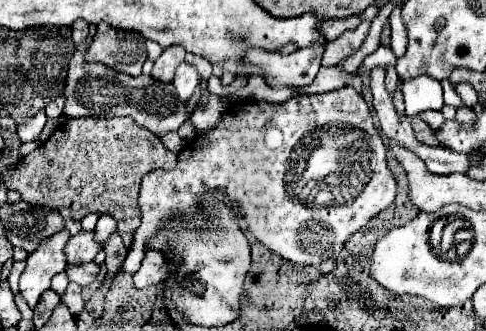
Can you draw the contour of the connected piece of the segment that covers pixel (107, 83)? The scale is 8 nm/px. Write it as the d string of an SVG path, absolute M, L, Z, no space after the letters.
M89 41L79 45L69 63L67 83L63 89L63 95L65 95L63 115L67 119L127 115L127 117L133 117L139 125L143 125L157 137L161 137L167 131L177 131L185 121L189 121L191 113L187 111L187 103L179 101L175 87L171 83L155 81L149 75L129 77L129 75L119 73L103 63L85 61L87 47L89 47Z

